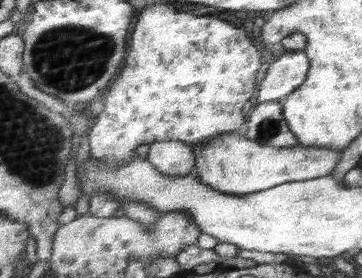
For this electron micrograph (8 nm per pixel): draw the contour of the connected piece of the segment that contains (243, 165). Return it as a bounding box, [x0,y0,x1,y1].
[196,132,343,195]

